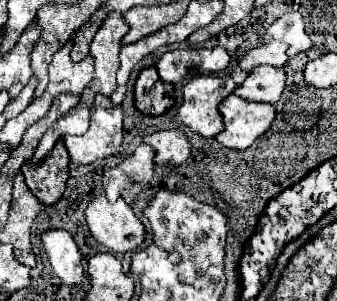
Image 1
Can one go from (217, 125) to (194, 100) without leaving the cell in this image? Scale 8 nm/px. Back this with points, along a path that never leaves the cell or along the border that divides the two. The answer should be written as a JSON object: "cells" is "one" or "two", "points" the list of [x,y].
{"cells":"one","points":[[209,109]]}

